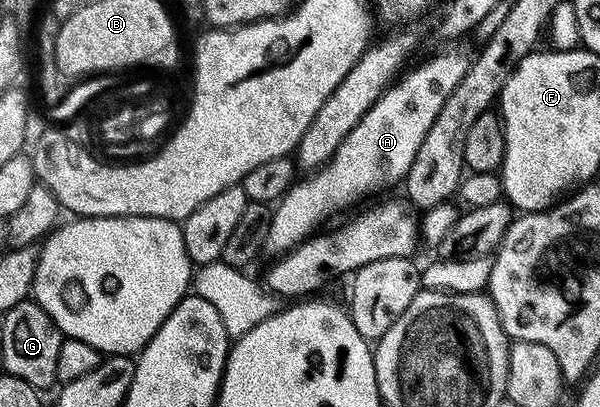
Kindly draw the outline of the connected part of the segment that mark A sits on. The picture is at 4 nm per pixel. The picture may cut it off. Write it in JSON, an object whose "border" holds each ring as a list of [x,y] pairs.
{"border":[[[441,51],[423,60],[418,67],[410,66],[396,82],[387,86],[369,107],[369,112],[347,133],[332,159],[302,183],[294,182],[281,196],[272,208],[273,220],[264,250],[270,251],[270,256],[280,257],[310,238],[328,215],[351,206],[368,191],[400,184],[415,161],[415,153],[419,153],[419,145],[423,145],[427,129],[435,125],[443,101],[447,101],[455,85],[463,81],[469,64],[470,60],[457,51]]]}

